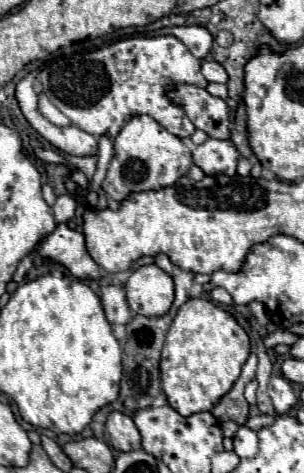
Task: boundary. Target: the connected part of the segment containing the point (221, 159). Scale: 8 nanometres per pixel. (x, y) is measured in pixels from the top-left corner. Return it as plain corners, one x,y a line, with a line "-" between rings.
209,138
201,146
193,150
193,162
199,166
207,176
235,176
237,174
237,160
239,152
231,140
217,140

